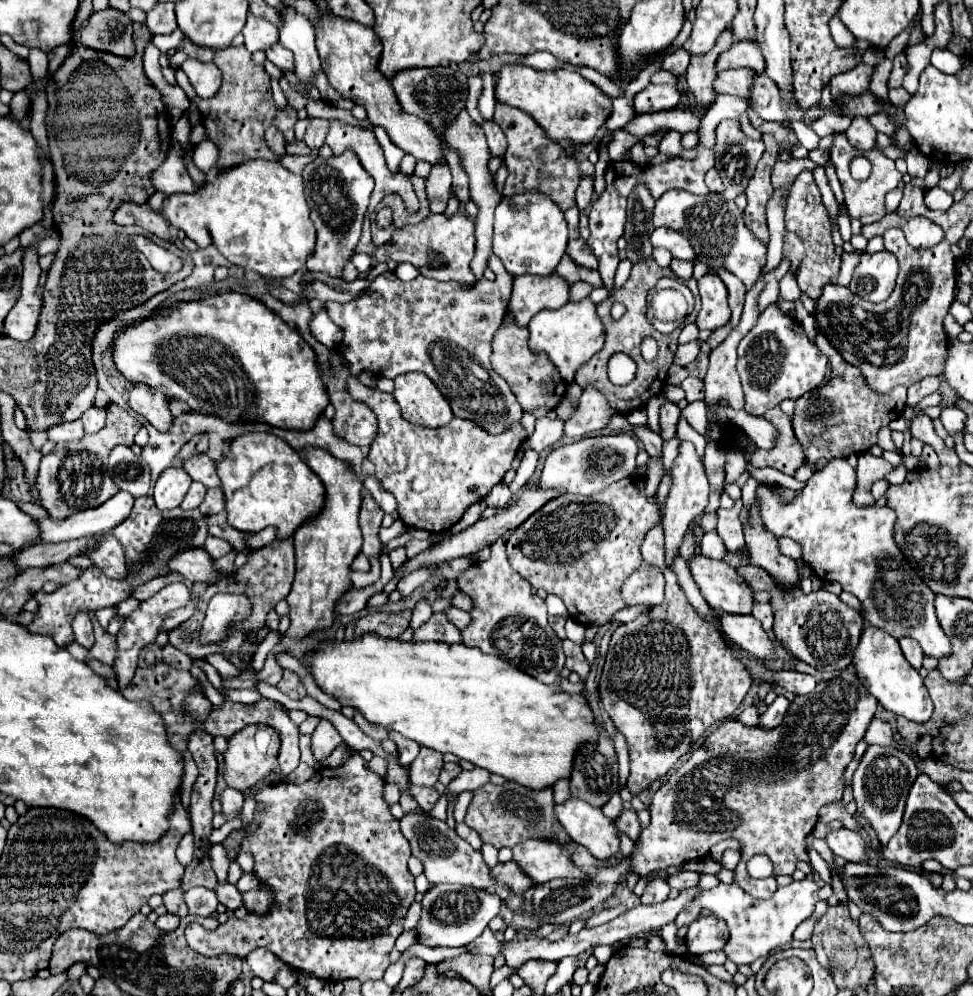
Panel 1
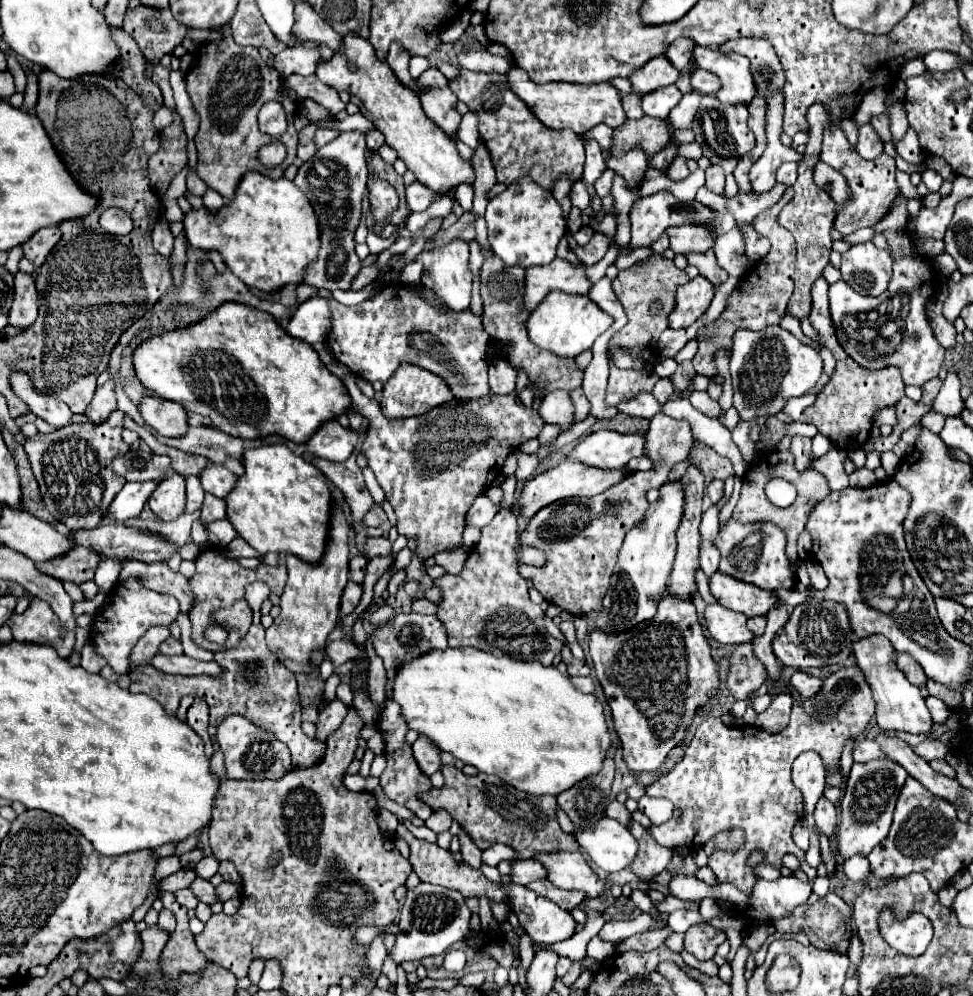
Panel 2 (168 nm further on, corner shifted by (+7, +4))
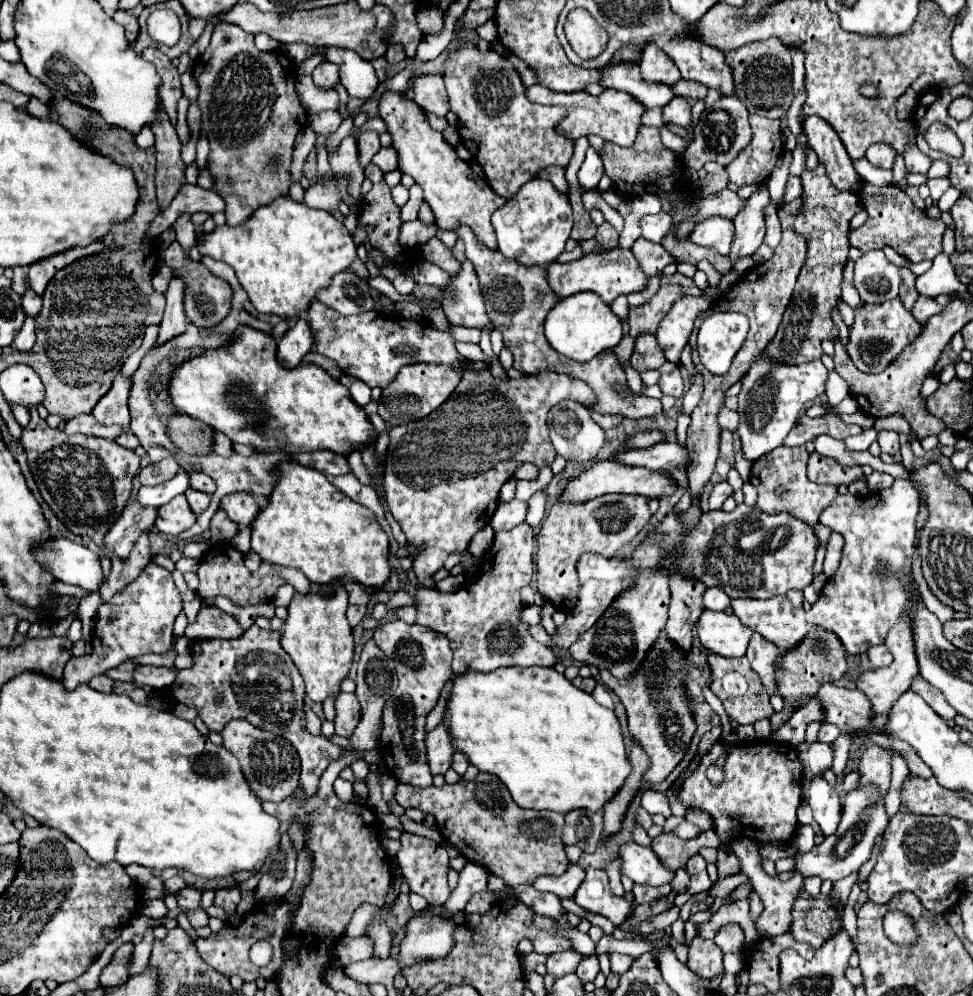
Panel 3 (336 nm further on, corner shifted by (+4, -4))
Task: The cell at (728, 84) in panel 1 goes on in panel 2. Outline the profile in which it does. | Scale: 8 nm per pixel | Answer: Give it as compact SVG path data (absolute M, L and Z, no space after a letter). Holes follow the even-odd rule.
M697 70L697 72L691 76L691 86L693 86L697 92L701 92L701 94L715 96L715 94L721 90L721 80L719 80L713 72Z

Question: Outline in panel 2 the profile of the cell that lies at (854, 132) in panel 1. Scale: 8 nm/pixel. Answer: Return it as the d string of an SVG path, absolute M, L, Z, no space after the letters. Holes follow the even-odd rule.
M871 124L859 126L859 140L857 140L855 150L865 160L873 160L873 158L877 158L883 152L883 142L877 136L877 132L871 128Z

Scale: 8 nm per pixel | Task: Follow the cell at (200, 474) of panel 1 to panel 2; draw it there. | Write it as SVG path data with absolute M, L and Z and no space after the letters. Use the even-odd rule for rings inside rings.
M211 464L205 470L201 470L199 482L205 488L205 492L211 492L219 498L225 498L231 492L233 484L237 482L237 476L221 464Z

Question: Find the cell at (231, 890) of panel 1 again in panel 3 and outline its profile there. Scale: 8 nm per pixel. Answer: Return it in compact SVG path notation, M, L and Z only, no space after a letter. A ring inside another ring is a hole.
M182 888L176 892L176 900L178 900L178 906L180 908L186 908L186 910L196 910L200 908L200 892L196 888Z

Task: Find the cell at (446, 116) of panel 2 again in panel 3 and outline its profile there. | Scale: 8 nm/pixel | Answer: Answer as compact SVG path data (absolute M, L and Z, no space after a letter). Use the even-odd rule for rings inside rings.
M422 74L412 80L414 88L414 102L422 106L424 110L436 114L436 116L446 116L450 110L448 104L448 94L444 88L444 80L440 74Z

